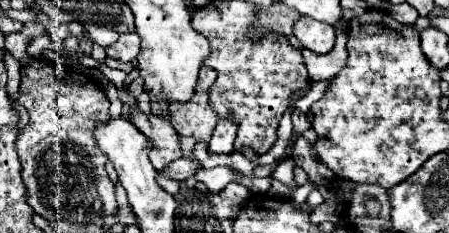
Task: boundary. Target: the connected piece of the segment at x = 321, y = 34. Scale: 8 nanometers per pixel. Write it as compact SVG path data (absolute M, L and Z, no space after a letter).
M301 17L295 25L295 37L313 53L325 55L333 49L335 29L327 23L319 23L311 17Z

